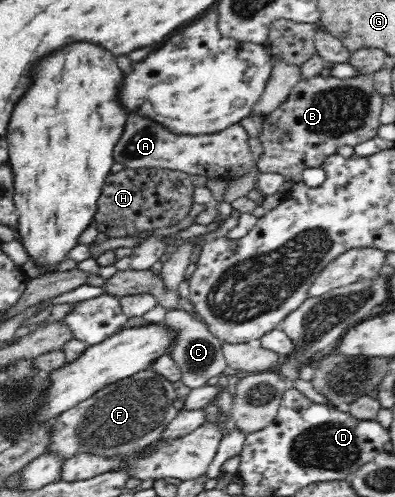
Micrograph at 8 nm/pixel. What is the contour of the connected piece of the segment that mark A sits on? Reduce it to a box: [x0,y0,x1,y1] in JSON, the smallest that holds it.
[113,114,257,177]

